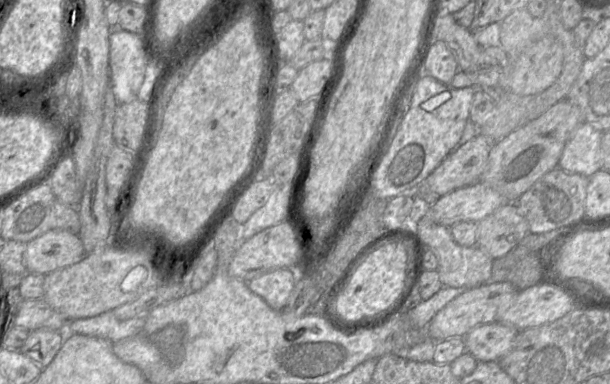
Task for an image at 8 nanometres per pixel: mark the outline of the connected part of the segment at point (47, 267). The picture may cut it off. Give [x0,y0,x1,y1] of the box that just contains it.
[26,229,86,274]

